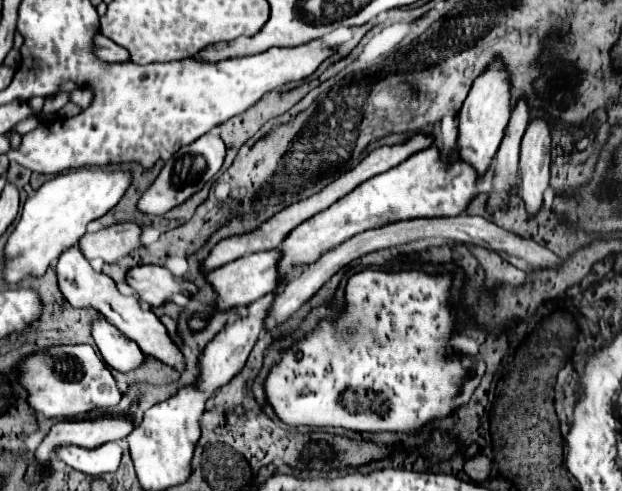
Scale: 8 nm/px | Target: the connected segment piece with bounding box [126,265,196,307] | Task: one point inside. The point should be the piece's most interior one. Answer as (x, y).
(153, 284)

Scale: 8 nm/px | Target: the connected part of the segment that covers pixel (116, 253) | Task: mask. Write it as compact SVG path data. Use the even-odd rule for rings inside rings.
M116 223L94 233L86 233L78 247L88 261L100 257L106 263L114 263L140 247L140 233L142 229L136 223Z

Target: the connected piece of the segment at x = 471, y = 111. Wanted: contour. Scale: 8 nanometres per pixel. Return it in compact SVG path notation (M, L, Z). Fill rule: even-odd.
M494 59L482 73L480 77L472 83L472 89L462 105L460 111L460 137L458 137L458 153L464 161L468 161L470 165L476 167L478 173L486 173L498 147L500 141L504 137L504 129L508 125L510 119L510 75L506 71L506 67L502 65L500 59Z

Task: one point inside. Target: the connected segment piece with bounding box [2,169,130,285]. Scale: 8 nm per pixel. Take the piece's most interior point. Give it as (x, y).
(53, 219)

